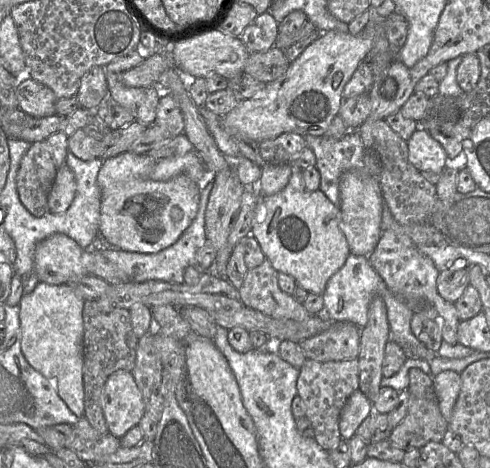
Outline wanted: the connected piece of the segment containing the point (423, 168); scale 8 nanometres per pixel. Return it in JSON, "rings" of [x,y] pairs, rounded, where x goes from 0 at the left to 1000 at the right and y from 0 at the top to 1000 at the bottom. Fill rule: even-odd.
{"rings":[[[849,276],[831,310],[835,344],[855,368],[900,372],[910,361],[906,316],[869,278]]]}

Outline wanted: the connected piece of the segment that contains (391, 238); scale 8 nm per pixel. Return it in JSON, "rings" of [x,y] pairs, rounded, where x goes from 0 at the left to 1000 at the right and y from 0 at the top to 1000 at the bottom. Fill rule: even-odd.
{"rings":[[[800,491],[778,496],[769,526],[749,549],[751,560],[786,603],[794,622],[845,671],[859,671],[886,684],[896,697],[902,722],[920,737],[933,733],[937,679],[927,647],[902,637],[892,618],[896,579],[884,558],[865,545],[827,500]]]}

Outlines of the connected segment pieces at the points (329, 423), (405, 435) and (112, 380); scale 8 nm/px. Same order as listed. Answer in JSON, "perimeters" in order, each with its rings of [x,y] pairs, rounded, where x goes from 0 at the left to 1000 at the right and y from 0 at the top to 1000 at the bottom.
{"perimeters":[[[[624,767],[610,788],[606,838],[624,868],[624,893],[641,917],[641,940],[663,964],[682,959],[696,942],[692,897],[708,853],[733,831],[733,778],[729,767],[651,774]]],[[[839,788],[835,795],[835,855],[827,893],[794,927],[792,940],[810,957],[837,964],[857,959],[876,944],[902,944],[916,917],[916,904],[906,895],[896,872],[896,857],[888,838],[884,803],[857,788]]],[[[241,791],[218,808],[210,829],[208,870],[222,923],[243,938],[269,912],[284,908],[296,885],[296,861],[267,793]]]]}

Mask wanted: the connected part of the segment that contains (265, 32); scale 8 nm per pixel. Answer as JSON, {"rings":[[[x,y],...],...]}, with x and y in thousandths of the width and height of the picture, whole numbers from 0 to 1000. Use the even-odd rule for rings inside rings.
{"rings":[[[541,26],[527,30],[488,79],[510,115],[541,111],[553,105],[567,79],[567,49],[561,38]]]}

